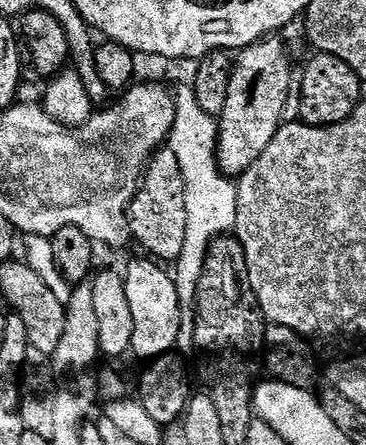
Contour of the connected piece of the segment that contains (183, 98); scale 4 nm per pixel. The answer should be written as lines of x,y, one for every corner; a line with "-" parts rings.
191,86
176,89
175,99
175,122
169,131
167,146
175,150
175,158
179,158
187,198
187,239
183,241
183,254
175,261
175,279
179,298
189,302
197,295
197,283
203,274
211,242
237,227
237,185
217,165
218,117
207,114
207,110
199,106
199,98

